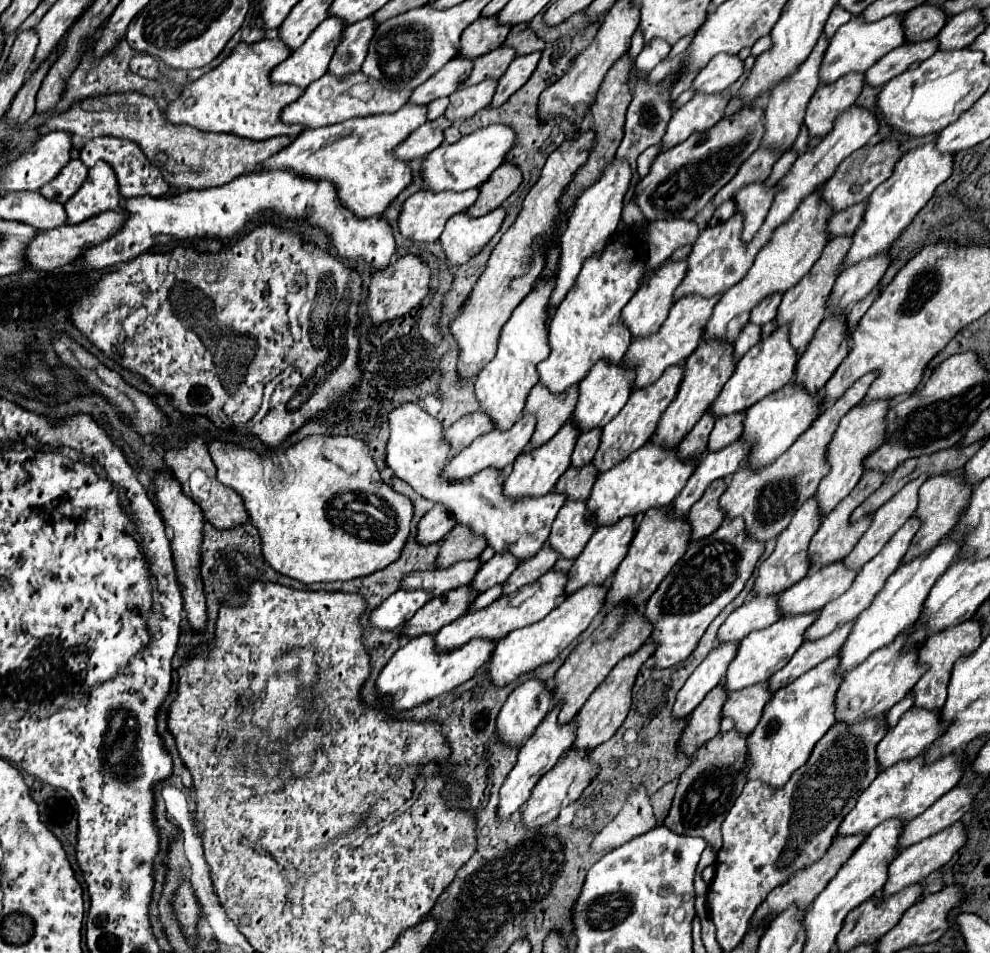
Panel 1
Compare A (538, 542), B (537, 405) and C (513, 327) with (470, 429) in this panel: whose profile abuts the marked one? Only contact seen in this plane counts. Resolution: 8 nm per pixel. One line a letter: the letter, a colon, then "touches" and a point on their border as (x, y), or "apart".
A: touches (446, 443)
B: apart
C: touches (488, 417)

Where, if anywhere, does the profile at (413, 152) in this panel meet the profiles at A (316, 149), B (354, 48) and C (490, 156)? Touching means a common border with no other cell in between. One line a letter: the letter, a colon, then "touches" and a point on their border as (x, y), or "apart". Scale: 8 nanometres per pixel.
A: touches (403, 140)
B: apart
C: touches (434, 148)

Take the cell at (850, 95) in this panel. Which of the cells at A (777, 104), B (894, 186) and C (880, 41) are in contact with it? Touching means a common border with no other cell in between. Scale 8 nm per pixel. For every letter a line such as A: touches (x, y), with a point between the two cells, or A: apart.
A: touches (807, 104)
B: apart
C: touches (841, 77)

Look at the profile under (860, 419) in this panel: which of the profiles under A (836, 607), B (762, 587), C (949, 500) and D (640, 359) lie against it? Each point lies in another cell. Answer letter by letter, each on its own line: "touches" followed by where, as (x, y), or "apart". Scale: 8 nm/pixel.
A: apart
B: touches (817, 507)
C: apart
D: apart

